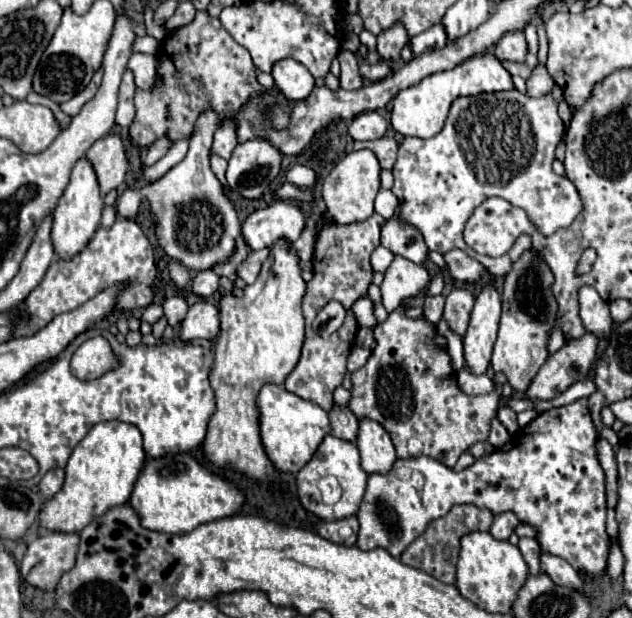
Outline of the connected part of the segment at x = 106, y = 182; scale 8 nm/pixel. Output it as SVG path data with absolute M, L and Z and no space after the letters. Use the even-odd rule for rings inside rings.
M106 134L104 138L100 138L86 152L86 158L92 162L92 166L96 170L102 196L106 196L110 190L122 186L130 164L128 164L124 142L118 134Z

